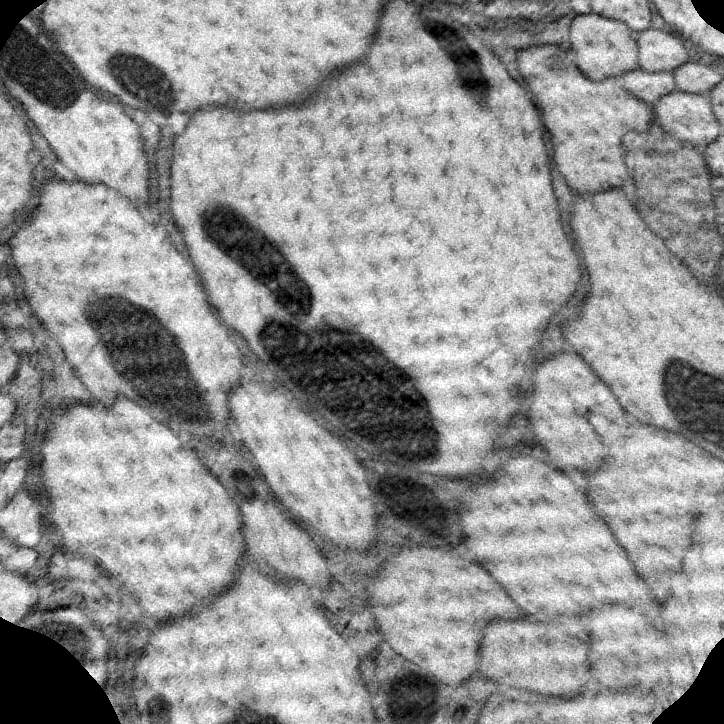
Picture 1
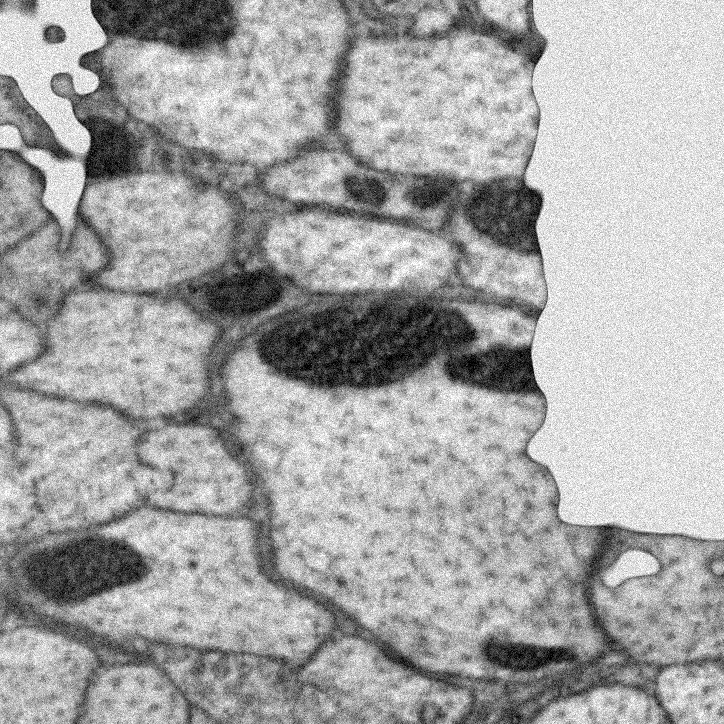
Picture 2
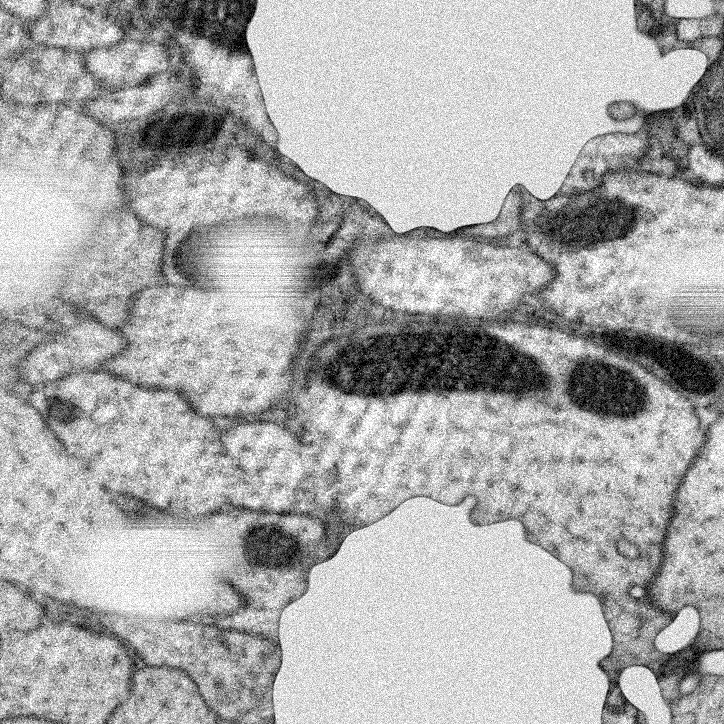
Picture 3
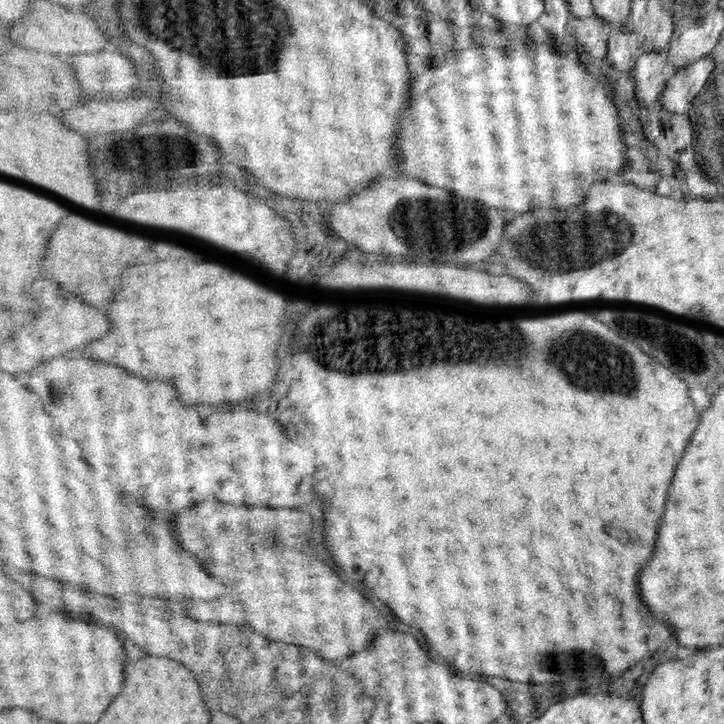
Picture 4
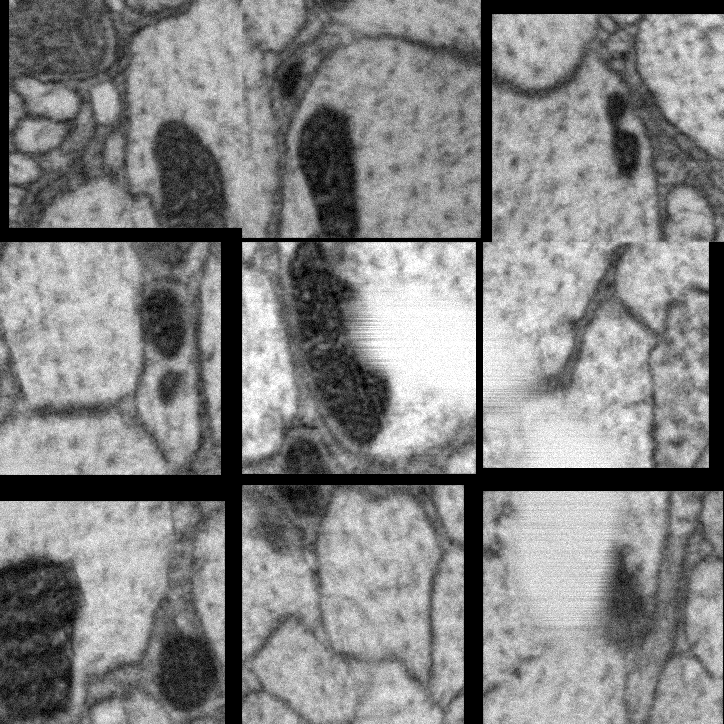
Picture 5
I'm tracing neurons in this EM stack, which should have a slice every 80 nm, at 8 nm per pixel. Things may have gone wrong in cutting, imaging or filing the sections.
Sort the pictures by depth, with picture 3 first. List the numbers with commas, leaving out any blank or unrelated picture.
3, 4, 5, 2, 1

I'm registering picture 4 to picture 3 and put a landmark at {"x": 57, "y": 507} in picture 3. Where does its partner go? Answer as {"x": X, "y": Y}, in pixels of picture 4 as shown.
{"x": 59, "y": 495}

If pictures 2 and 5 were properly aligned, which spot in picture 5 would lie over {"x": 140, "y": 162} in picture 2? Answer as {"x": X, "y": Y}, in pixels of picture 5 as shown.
{"x": 196, "y": 639}

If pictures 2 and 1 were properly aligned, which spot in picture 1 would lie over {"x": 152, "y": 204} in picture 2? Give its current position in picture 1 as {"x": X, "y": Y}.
{"x": 407, "y": 621}

